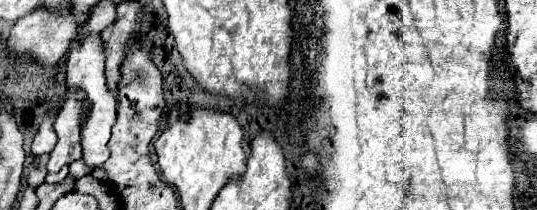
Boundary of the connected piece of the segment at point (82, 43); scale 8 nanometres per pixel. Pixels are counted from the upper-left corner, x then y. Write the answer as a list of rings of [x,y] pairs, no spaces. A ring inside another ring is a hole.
[[[87,24],[79,26],[79,38],[73,40],[75,46],[69,50],[65,82],[67,82],[67,92],[83,92],[89,102],[89,112],[85,114],[81,124],[81,148],[83,148],[83,162],[89,168],[97,168],[103,166],[105,160],[109,158],[107,142],[111,138],[111,128],[117,120],[117,94],[109,90],[105,78],[103,38],[99,32],[85,32],[85,26]]]

